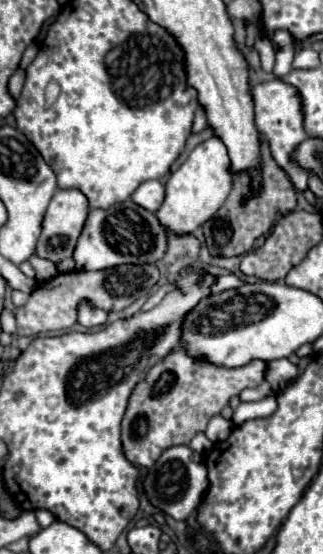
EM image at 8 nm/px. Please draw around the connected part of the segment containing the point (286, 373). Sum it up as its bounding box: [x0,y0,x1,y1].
[265,358,297,392]

